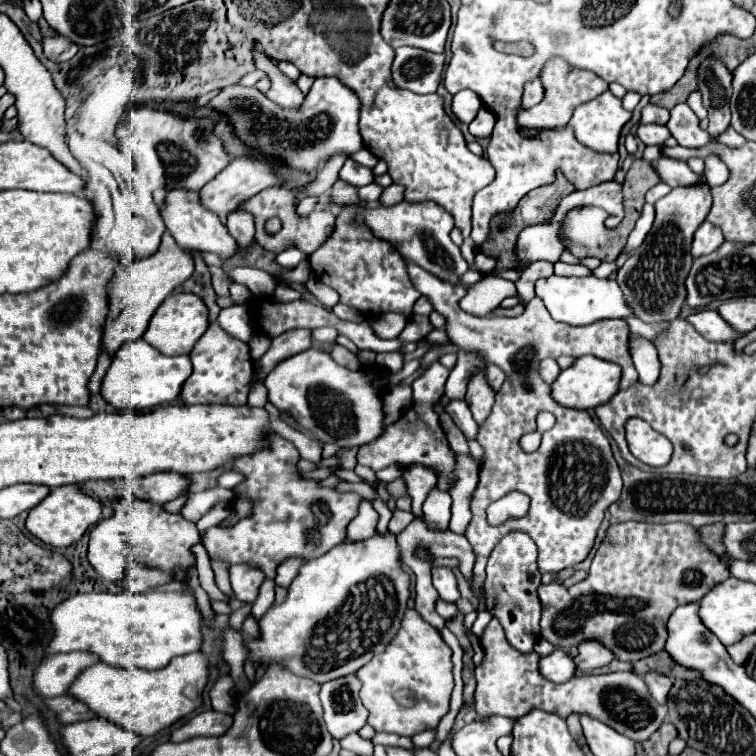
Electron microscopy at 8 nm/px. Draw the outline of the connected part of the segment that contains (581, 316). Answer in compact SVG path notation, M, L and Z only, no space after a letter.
M549 276L539 278L535 282L537 296L545 302L545 308L557 322L565 322L571 326L587 326L597 320L607 318L629 318L633 310L623 298L623 292L613 278L597 278L597 276L583 276L583 278L565 278L565 276Z

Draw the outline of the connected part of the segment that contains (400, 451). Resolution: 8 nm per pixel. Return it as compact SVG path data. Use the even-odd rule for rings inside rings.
M441 362L431 364L411 384L411 388L413 388L413 406L397 422L389 424L385 434L379 440L373 440L373 442L361 446L359 452L357 452L357 462L363 464L363 466L373 468L375 472L381 470L381 468L387 468L391 464L399 464L403 468L413 466L413 464L421 464L421 466L435 472L437 488L447 492L455 482L453 470L455 470L455 464L457 464L457 454L451 450L451 446L447 442L447 436L445 436L445 432L439 424L439 414L435 412L435 404L445 392L447 376L449 376L449 370Z

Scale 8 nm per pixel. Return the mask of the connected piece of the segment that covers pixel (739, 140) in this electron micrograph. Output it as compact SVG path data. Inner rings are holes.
M731 126L719 134L717 138L711 138L711 144L723 144L723 146L729 146L729 148L735 148L735 146L743 146L747 140L743 140L743 136L739 132L735 132Z

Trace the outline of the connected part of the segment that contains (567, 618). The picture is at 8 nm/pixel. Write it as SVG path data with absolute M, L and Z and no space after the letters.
M619 522L611 524L605 532L601 546L591 562L591 572L585 580L565 588L551 582L539 588L539 600L543 604L541 638L555 648L569 650L585 640L597 640L609 648L617 660L635 662L663 650L667 630L665 624L677 606L699 602L715 584L731 576L725 562L699 544L695 528L689 524L647 524L647 522Z

